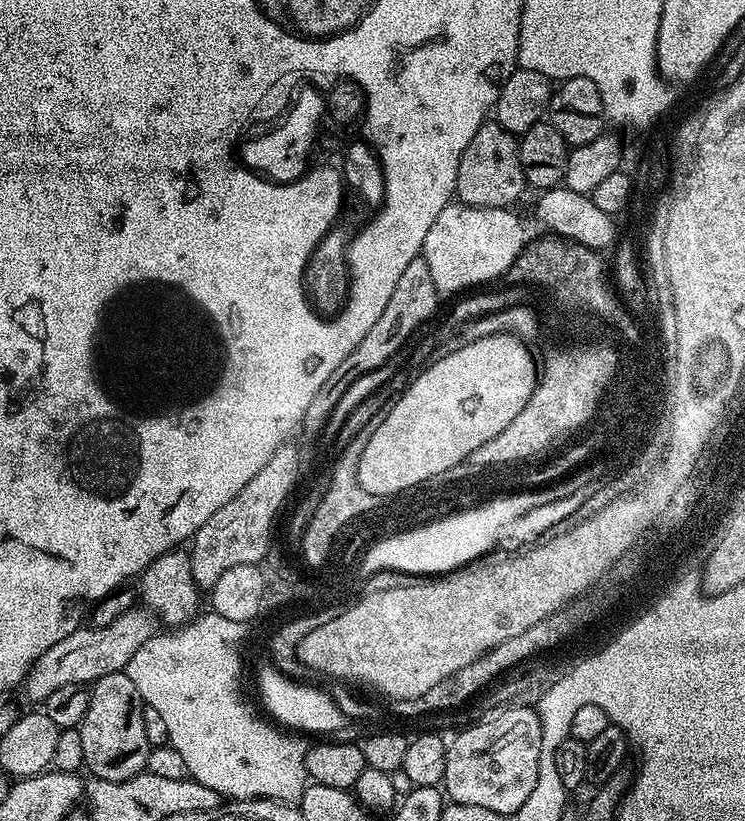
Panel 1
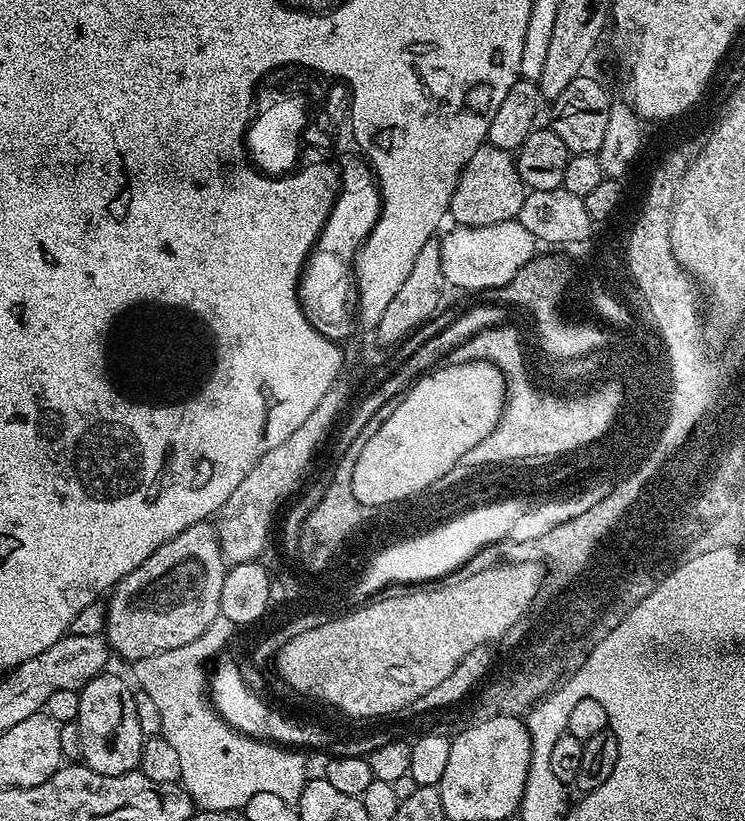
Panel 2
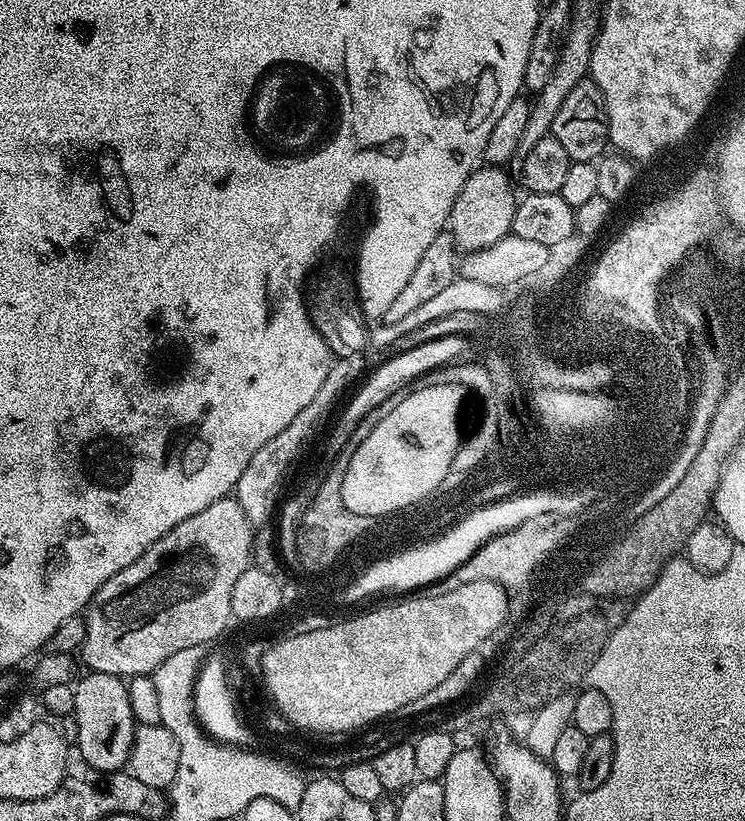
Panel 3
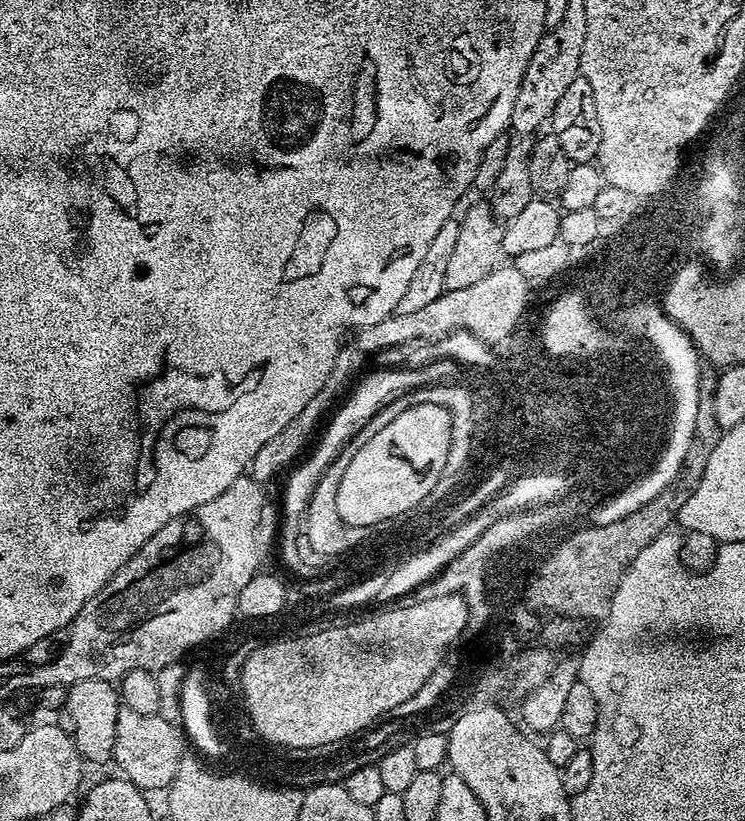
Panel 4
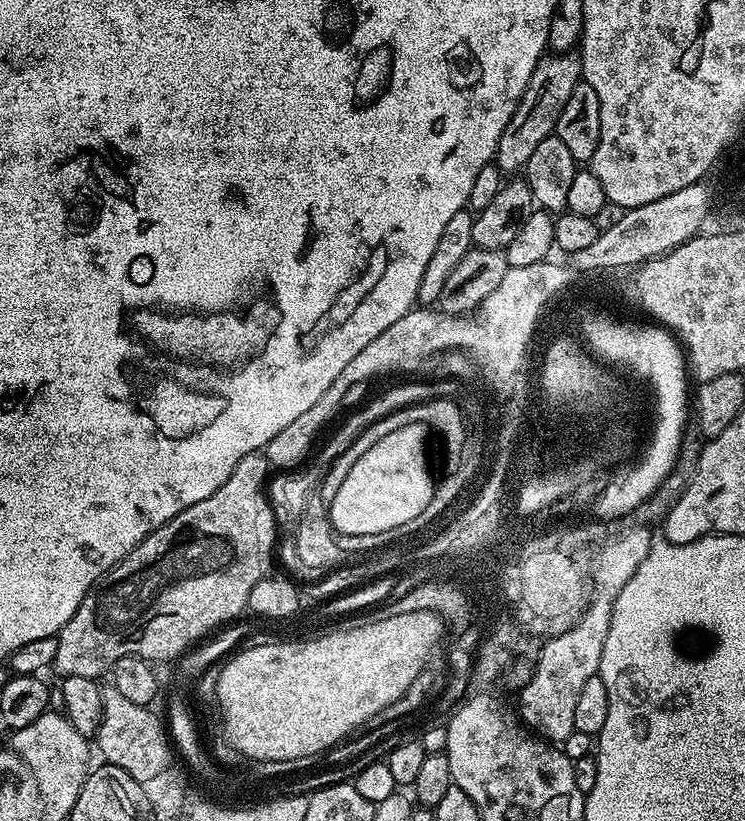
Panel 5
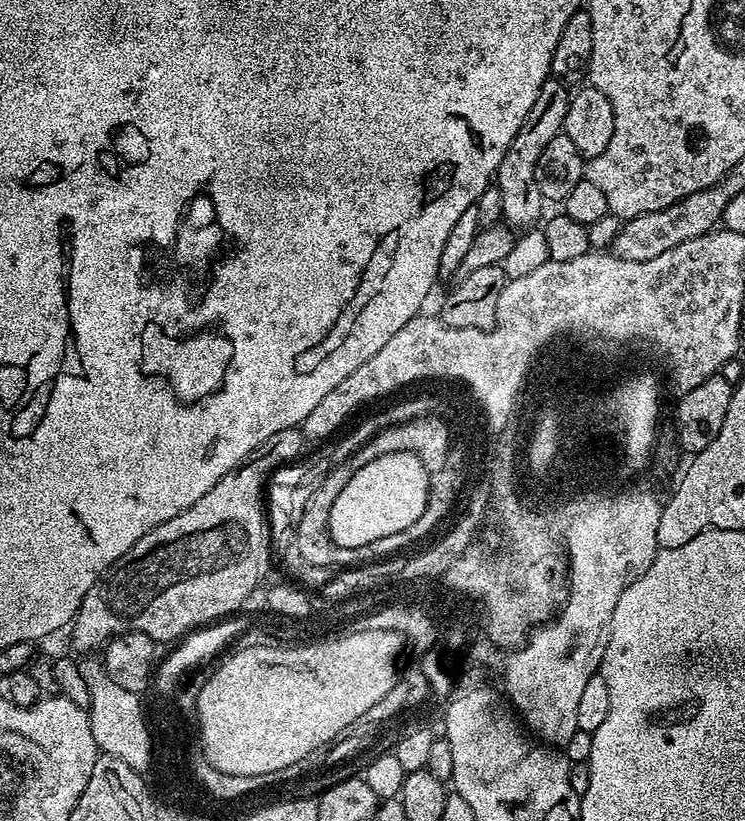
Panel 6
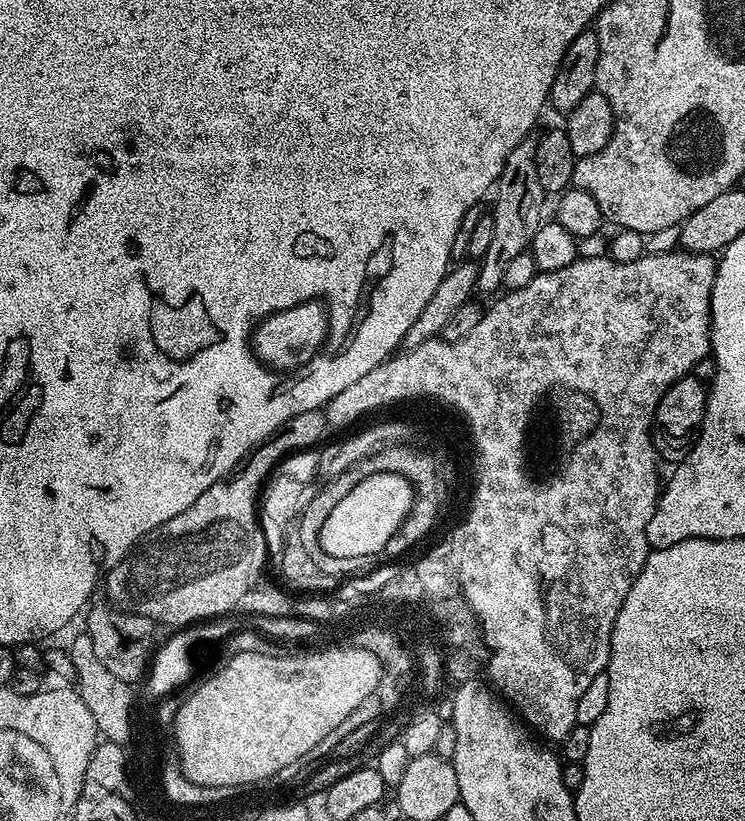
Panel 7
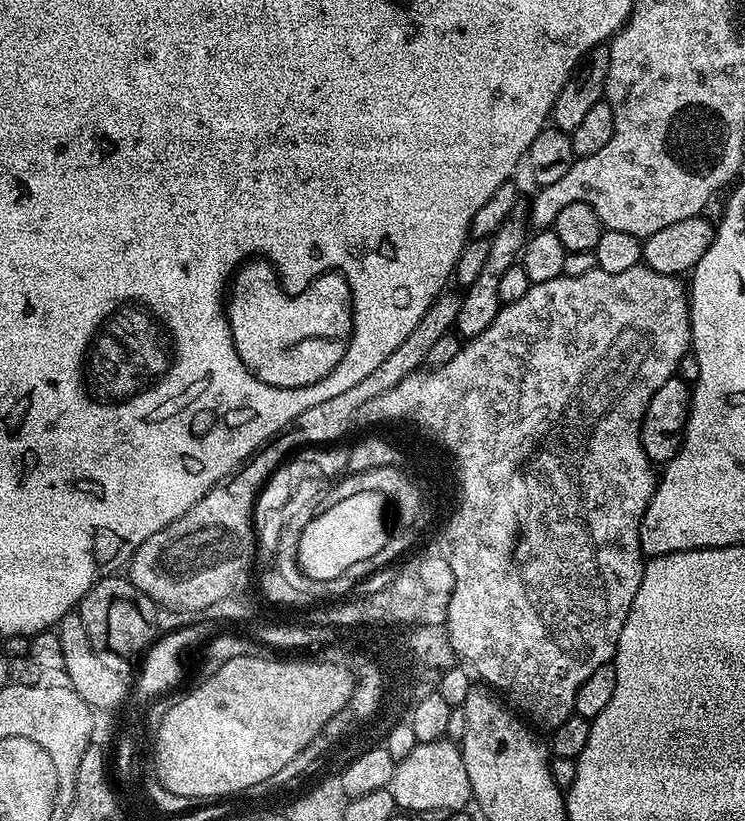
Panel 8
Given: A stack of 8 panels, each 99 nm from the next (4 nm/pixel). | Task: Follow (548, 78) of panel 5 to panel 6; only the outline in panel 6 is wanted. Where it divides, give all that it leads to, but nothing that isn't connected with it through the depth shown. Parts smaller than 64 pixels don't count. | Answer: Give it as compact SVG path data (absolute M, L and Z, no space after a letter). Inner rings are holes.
M555 78L545 80L538 90L538 98L534 98L534 106L530 106L530 114L526 114L518 134L514 134L506 154L502 154L502 162L496 167L494 187L500 193L502 220L512 230L531 229L539 225L545 215L546 196L536 181L536 163L538 158L542 158L542 150L546 150L550 138L561 135L569 99L570 90L567 85Z

